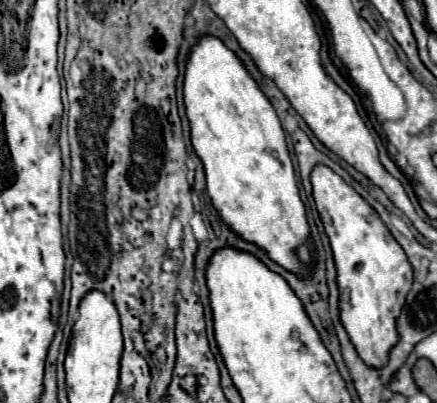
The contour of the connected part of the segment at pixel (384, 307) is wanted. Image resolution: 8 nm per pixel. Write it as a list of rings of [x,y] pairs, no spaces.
[[[320,164],[310,174],[312,196],[324,230],[328,234],[336,278],[340,288],[340,322],[346,328],[358,356],[372,368],[382,368],[388,360],[388,350],[398,342],[396,318],[404,306],[406,294],[412,288],[412,266],[392,238],[376,210],[348,186],[332,168]]]

